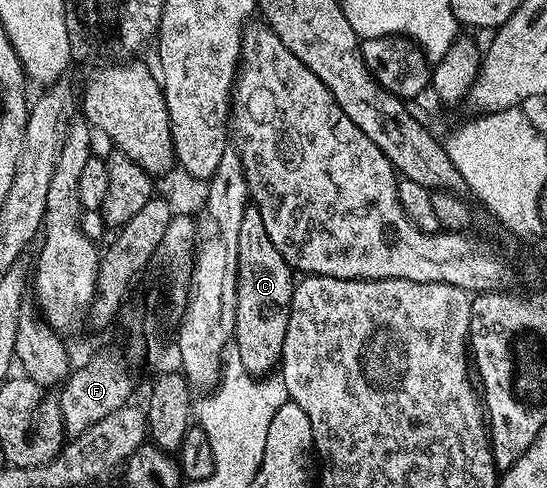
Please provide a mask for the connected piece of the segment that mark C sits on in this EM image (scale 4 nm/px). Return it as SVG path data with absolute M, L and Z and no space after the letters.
M249 205L242 213L242 230L238 233L238 275L236 277L236 333L234 351L249 375L267 377L279 368L286 325L290 321L293 268L274 249L262 213Z

